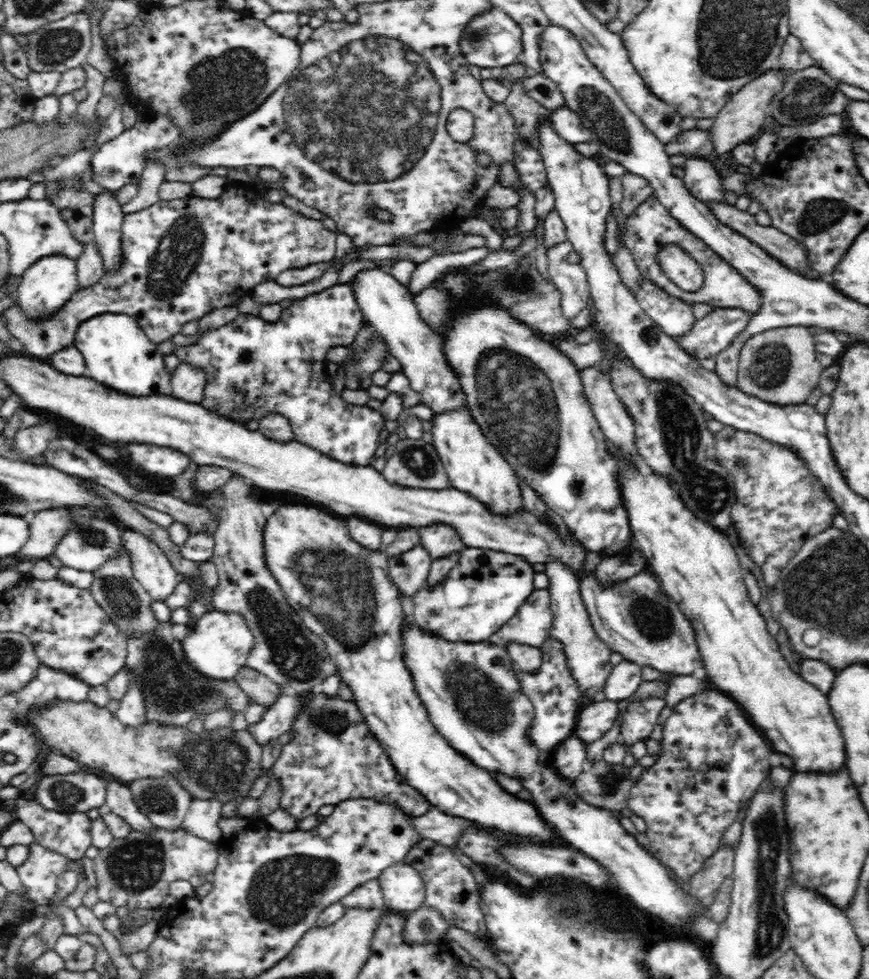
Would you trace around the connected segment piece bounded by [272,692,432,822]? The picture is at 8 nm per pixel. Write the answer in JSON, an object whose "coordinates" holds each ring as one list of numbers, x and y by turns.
{"coordinates":[[310,692,304,696,306,696,306,703,301,704,291,726,294,738,288,744,281,746,282,754,272,768,282,791,279,806,294,815,296,822,310,815,318,817,318,809,325,804,335,806,344,799,356,797,374,797,382,802,392,802,392,805,400,806,404,813,414,817,422,816,431,809,430,801,406,782,402,775,397,774,396,768,369,729,362,711,355,702,346,702,338,695,328,698,322,692,320,694]]}

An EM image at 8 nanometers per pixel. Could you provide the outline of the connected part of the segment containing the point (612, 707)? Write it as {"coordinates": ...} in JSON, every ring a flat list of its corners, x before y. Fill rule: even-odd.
{"coordinates":[[605,699,603,702,585,704,580,710,580,719,574,727,574,733,586,744,602,738,614,726,620,714,618,703,618,701]]}

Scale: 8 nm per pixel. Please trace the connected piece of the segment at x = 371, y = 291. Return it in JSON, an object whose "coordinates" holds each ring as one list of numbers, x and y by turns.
{"coordinates":[[379,266,359,270,350,286,363,319,383,338,390,354,400,361,402,372,409,378,412,390,421,394,421,402,435,413,466,407,465,393,443,356,441,338,420,318,414,294]]}

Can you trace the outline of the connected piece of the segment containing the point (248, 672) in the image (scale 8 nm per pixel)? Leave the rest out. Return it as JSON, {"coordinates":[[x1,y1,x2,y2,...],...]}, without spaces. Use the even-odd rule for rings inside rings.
{"coordinates":[[245,666,238,670,234,678,241,690,251,699,252,703,274,706,280,695,284,694,278,684,275,684,268,676]]}

